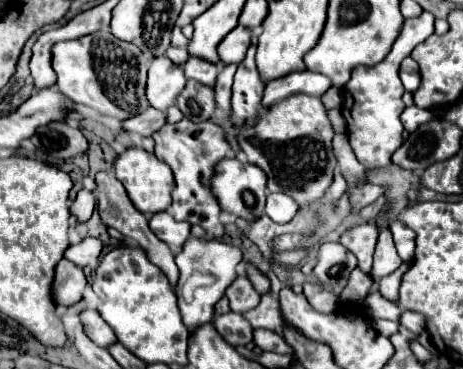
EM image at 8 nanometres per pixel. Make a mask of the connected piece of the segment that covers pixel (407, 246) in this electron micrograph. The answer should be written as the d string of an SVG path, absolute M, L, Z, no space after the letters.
M393 220L391 224L391 232L393 232L393 238L395 238L395 246L397 246L397 252L401 256L403 262L411 262L413 256L415 256L415 232L411 232L411 228L399 220Z

